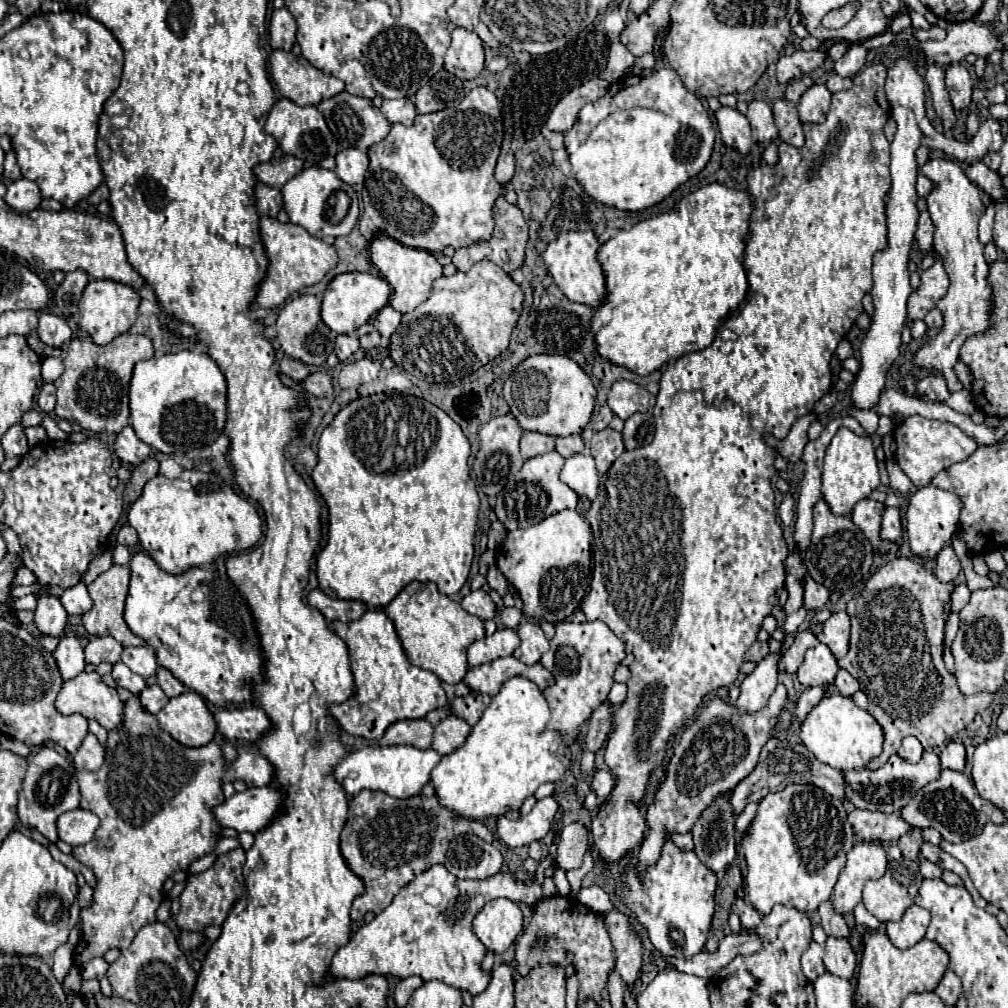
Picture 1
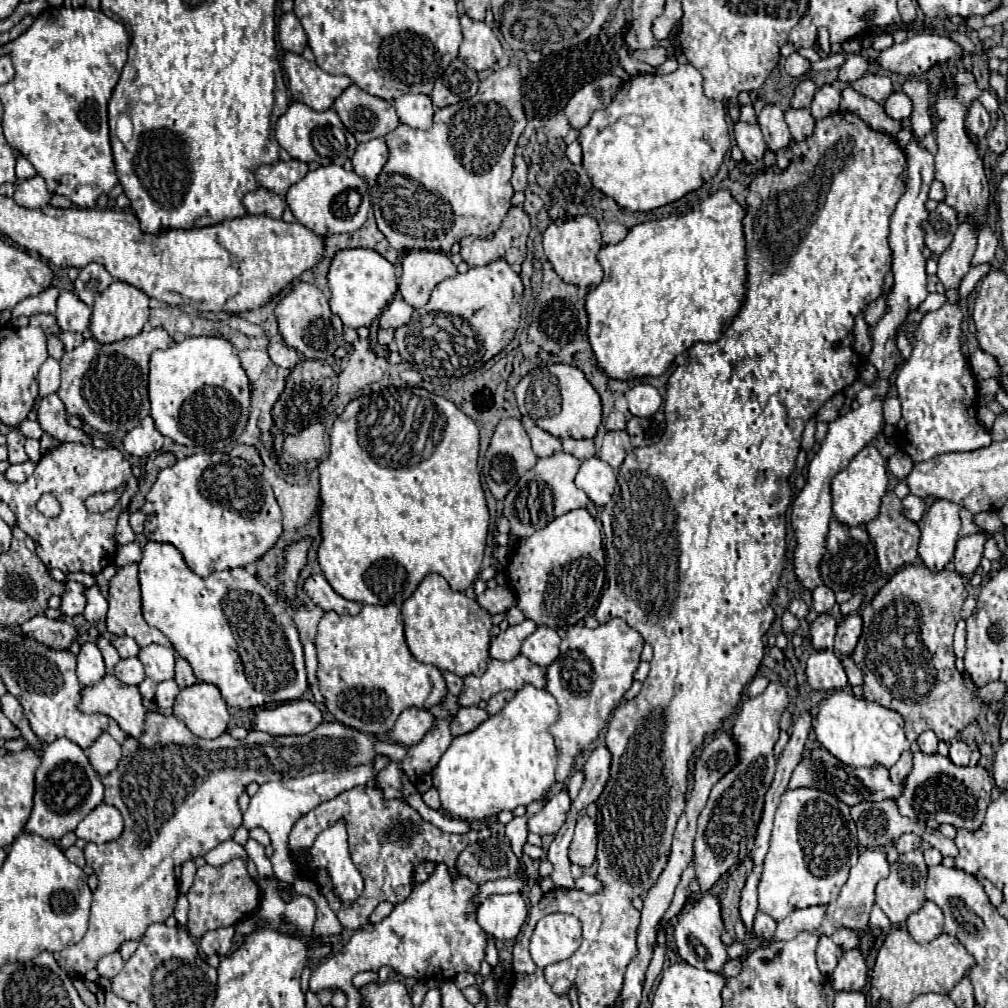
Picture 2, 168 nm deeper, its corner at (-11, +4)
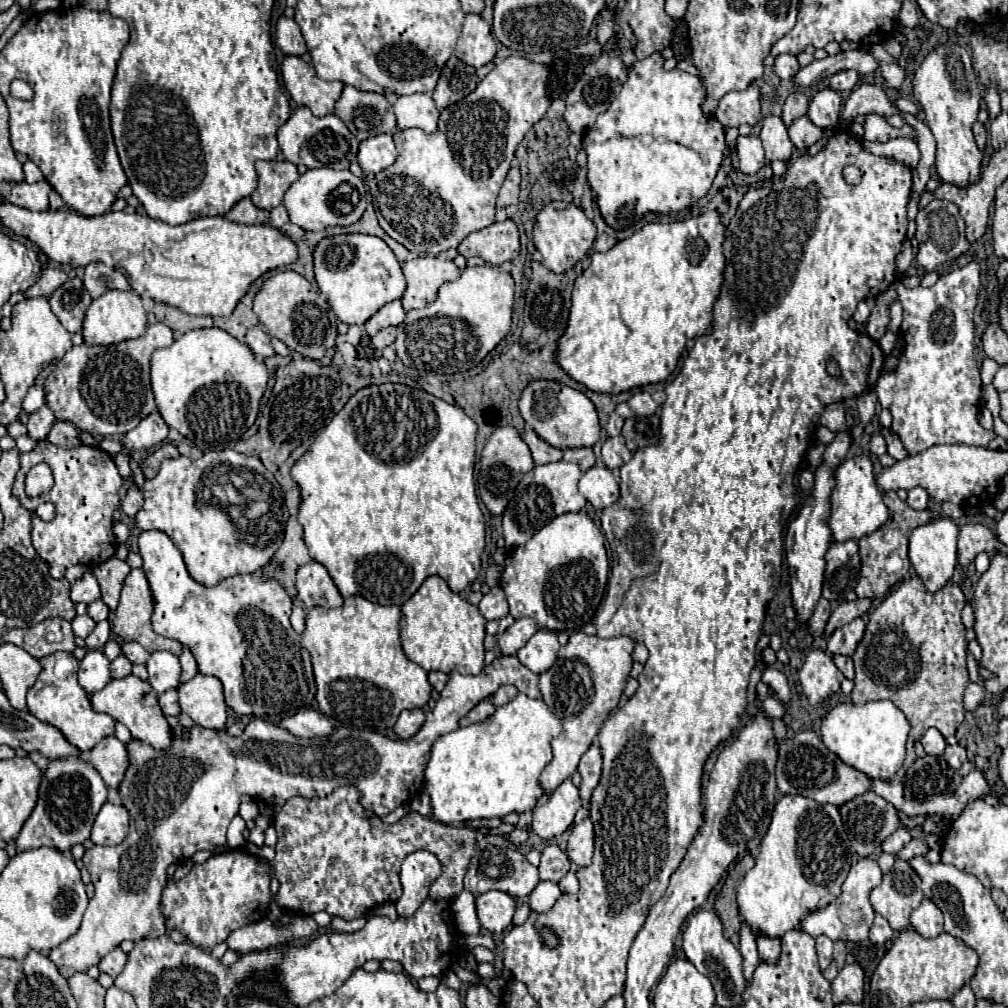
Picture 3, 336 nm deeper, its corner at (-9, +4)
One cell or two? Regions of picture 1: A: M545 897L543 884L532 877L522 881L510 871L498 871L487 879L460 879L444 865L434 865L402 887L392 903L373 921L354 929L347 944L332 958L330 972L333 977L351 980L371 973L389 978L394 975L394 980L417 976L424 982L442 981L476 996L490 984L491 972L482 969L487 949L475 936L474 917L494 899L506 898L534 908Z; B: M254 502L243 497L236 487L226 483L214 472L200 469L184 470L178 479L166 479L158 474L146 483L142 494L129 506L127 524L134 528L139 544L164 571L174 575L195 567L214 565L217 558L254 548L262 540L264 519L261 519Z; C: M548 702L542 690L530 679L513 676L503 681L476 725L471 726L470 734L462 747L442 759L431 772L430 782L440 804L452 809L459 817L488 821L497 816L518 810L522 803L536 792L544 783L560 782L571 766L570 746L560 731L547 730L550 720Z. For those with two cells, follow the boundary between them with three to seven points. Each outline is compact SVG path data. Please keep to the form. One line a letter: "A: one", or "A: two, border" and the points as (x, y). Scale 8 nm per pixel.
A: one
B: one
C: one

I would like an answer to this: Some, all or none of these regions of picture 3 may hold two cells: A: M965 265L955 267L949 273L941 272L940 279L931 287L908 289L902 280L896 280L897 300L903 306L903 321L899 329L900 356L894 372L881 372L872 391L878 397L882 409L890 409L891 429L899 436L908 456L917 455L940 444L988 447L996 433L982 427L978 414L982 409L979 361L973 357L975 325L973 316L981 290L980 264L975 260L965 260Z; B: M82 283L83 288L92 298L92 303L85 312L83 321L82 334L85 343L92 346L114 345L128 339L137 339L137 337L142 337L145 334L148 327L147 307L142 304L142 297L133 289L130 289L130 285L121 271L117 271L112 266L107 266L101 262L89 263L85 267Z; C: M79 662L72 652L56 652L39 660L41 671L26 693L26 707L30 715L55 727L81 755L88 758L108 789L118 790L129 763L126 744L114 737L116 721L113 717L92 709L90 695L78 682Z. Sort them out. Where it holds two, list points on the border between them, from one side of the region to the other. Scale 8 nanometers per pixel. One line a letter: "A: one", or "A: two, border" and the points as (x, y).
A: one
B: two, border (129, 288), (123, 290), (109, 288), (92, 300)
C: two, border (113, 735), (109, 734), (102, 738), (86, 755)

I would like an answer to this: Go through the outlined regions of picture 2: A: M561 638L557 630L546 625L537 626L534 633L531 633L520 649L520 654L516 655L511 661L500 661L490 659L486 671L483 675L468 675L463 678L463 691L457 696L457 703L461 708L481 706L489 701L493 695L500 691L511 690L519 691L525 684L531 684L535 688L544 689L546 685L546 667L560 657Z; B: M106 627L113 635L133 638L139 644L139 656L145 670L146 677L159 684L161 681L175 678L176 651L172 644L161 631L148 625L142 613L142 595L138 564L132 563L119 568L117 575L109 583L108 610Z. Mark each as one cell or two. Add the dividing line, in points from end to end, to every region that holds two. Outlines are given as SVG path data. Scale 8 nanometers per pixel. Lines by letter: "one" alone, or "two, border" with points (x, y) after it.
A: two, border (519, 654), (523, 654), (545, 668)
B: two, border (140, 648), (152, 643), (171, 648)

